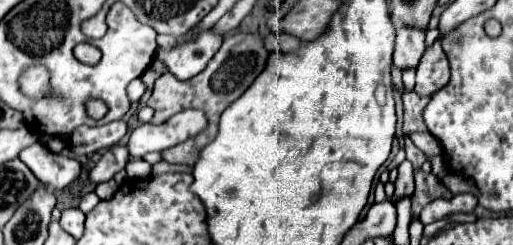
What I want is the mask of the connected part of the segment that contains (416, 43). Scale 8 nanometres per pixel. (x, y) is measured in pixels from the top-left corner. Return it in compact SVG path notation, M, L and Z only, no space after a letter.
M399 26L393 50L393 64L403 68L417 66L425 52L425 30L413 26Z

